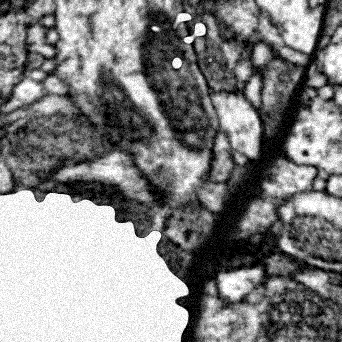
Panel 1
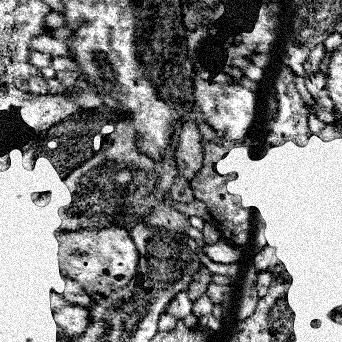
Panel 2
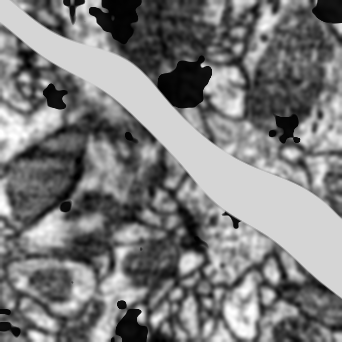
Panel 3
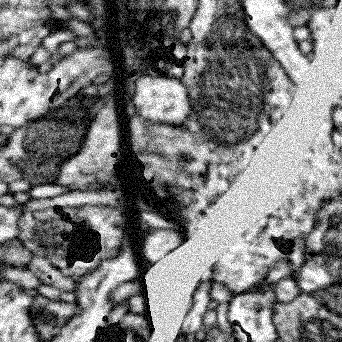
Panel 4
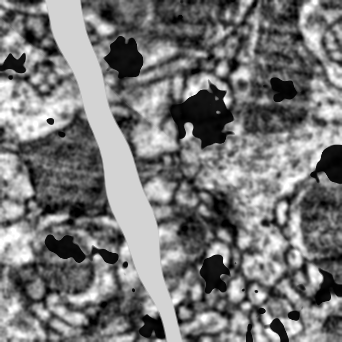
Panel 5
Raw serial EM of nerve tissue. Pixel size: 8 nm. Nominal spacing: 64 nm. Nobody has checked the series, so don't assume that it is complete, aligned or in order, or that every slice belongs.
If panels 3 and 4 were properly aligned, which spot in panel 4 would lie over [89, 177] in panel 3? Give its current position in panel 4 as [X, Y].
[90, 135]

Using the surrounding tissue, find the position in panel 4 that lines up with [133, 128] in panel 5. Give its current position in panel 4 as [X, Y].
[96, 107]

